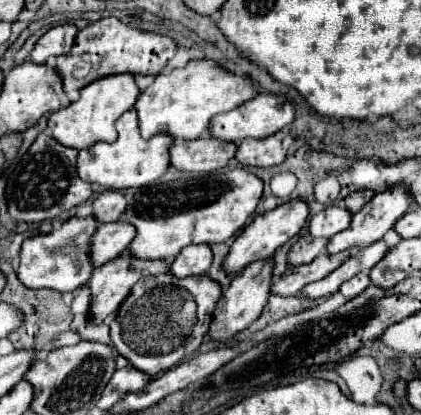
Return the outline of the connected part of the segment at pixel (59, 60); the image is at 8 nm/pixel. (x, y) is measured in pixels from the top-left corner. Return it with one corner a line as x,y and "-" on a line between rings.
106,17
90,23
78,31
72,49
66,55
56,57
56,71
64,83
64,91
78,91
80,87
114,73
142,73
158,75
176,53
176,43
166,35
156,35
118,21
116,17

